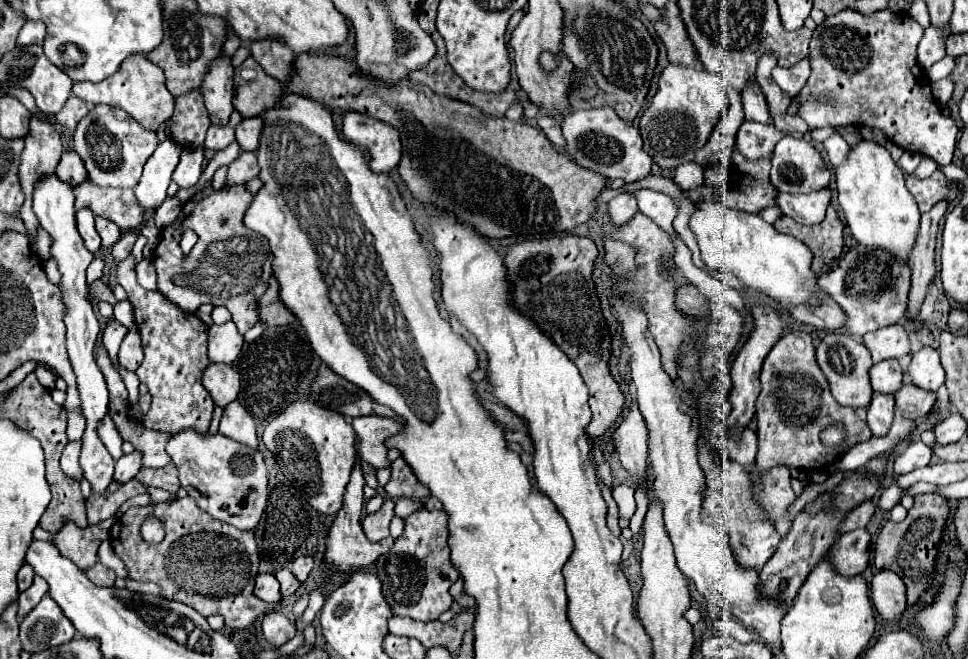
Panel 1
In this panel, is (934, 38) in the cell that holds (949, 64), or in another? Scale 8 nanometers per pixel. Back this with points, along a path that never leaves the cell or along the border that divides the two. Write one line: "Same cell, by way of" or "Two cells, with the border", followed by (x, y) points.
Two cells, with the border (926, 72), (928, 72), (928, 70), (935, 63), (937, 63), (937, 61), (940, 61), (941, 59), (943, 59), (943, 57), (946, 57), (946, 55)

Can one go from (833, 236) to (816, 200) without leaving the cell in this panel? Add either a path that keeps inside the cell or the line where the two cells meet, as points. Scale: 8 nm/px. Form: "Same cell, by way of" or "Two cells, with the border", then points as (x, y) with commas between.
Two cells, with the border (782, 215), (792, 217), (801, 225), (818, 225), (821, 221), (825, 220), (826, 210), (830, 204)

